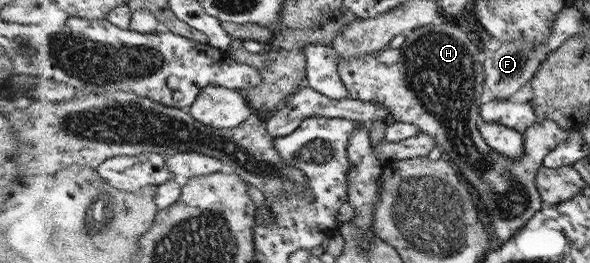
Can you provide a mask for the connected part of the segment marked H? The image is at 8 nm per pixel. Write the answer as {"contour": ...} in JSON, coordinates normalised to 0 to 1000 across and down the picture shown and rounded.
{"contour":[[[753,87],[741,106],[734,91],[714,99],[686,133],[686,160],[673,186],[573,236],[573,278],[588,331],[590,373],[644,395],[661,426],[661,460],[702,471],[714,502],[737,521],[753,597],[775,624],[795,692],[829,890],[844,928],[864,913],[920,787],[910,711],[912,646],[919,639],[920,601],[954,548],[968,494],[934,452],[908,460],[885,506],[890,582],[881,605],[846,586],[822,548],[824,529],[815,525],[810,490],[820,251],[812,228],[812,183],[795,129]]]}

